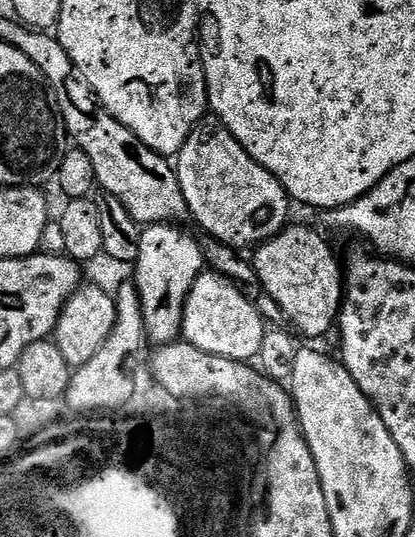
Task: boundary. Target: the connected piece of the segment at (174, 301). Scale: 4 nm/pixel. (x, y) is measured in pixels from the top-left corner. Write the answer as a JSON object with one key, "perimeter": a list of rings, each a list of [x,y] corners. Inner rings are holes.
{"perimeter":[[[152,224],[141,229],[138,258],[133,265],[132,283],[138,288],[146,340],[154,346],[177,341],[182,331],[182,310],[194,279],[204,271],[204,248],[186,233],[187,229],[172,224]]]}

